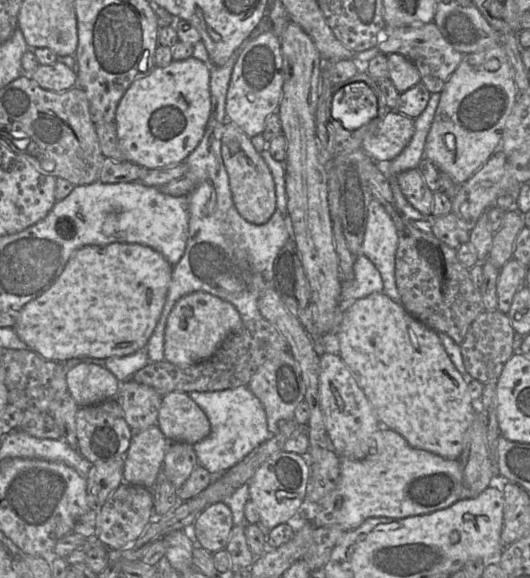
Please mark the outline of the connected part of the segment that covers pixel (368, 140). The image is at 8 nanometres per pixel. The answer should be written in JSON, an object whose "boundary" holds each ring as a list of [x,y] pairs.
{"boundary":[[[390,110],[375,127],[371,127],[365,133],[362,147],[377,164],[386,164],[404,150],[410,142],[414,132],[414,119],[403,115],[398,111]]]}

